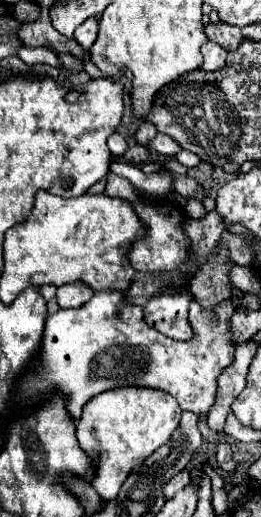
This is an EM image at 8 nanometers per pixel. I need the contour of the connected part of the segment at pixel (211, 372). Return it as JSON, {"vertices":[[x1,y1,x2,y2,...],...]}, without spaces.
{"vertices":[[94,291,94,297,84,303,80,309,60,309,54,315,48,315,46,327,44,327,44,341,40,349,40,359,34,365,32,373,28,373,22,383,20,383,20,393,18,393,18,403,22,405,32,405,40,397,44,397,48,391,64,391,70,393,70,403,68,411,74,419,80,417,82,405,108,389,118,389,118,387,150,387,150,389,162,389,170,393,172,397,178,399,180,407,184,411,192,411,196,415,206,415,208,409,216,401,216,391,218,391,218,377,222,371,234,363,234,335,230,327,230,319,236,313,236,305,232,299,220,301,212,307,202,307,198,299,194,297,190,303,189,321,194,329,194,337,190,341,177,341,166,337,164,333,156,331,144,321,144,309,130,305,126,301,124,291]]}

